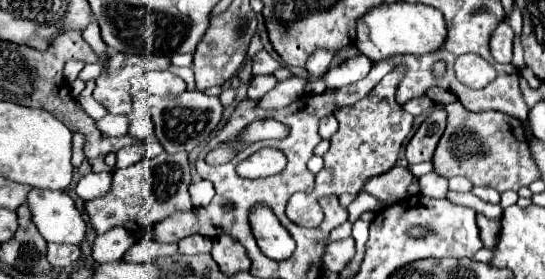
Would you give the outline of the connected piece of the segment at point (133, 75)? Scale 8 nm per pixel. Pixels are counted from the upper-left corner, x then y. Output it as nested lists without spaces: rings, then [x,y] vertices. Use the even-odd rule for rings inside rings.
[[[109,51],[107,73],[105,73],[105,75],[99,75],[99,77],[97,77],[97,81],[95,81],[95,83],[97,83],[97,87],[95,87],[95,91],[93,91],[93,97],[95,97],[95,101],[99,101],[99,103],[101,103],[101,105],[103,105],[103,107],[105,107],[105,109],[111,113],[111,115],[128,115],[130,121],[135,121],[135,125],[151,124],[152,127],[149,129],[150,134],[155,131],[155,126],[153,125],[153,121],[151,119],[151,113],[149,113],[149,107],[151,107],[151,103],[153,103],[155,99],[167,99],[167,97],[161,97],[161,95],[153,95],[153,93],[147,89],[147,87],[149,87],[149,81],[147,81],[147,77],[149,77],[149,75],[147,75],[147,73],[149,73],[149,71],[157,71],[157,69],[161,71],[161,69],[167,69],[167,67],[169,67],[169,59],[167,59],[167,57],[157,57],[157,55],[125,55],[125,53],[115,53],[115,51]]]

